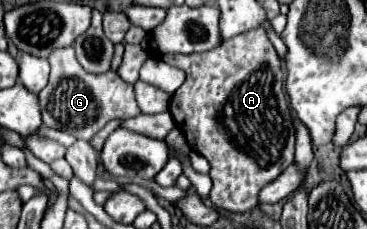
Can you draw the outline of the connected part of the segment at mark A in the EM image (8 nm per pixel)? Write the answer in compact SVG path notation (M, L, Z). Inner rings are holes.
M255 29L249 33L241 33L237 37L225 39L219 49L211 49L205 53L191 55L175 55L165 53L163 61L179 67L187 73L185 83L173 93L169 113L177 129L185 135L189 147L201 153L211 163L211 201L231 213L243 213L259 205L259 191L275 181L285 167L293 163L295 155L295 125L289 109L289 101L283 91L285 71L283 63L269 41L265 29Z

